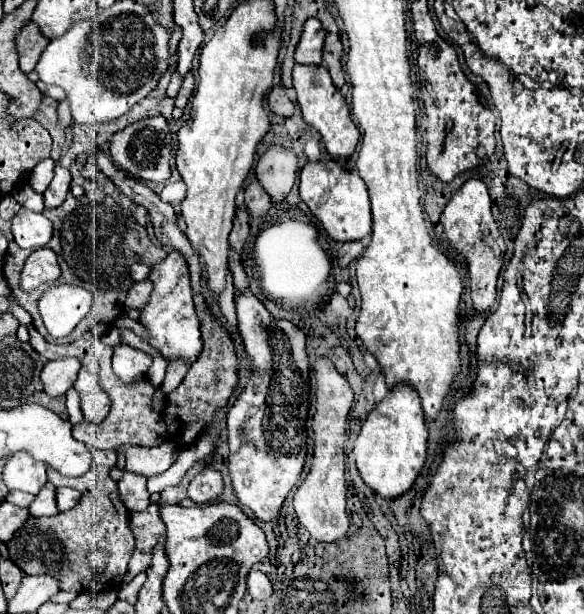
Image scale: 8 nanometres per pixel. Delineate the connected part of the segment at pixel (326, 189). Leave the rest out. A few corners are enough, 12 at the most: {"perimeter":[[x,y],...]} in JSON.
{"perimeter":[[308,161],[300,199],[334,241],[372,229],[362,177]]}

